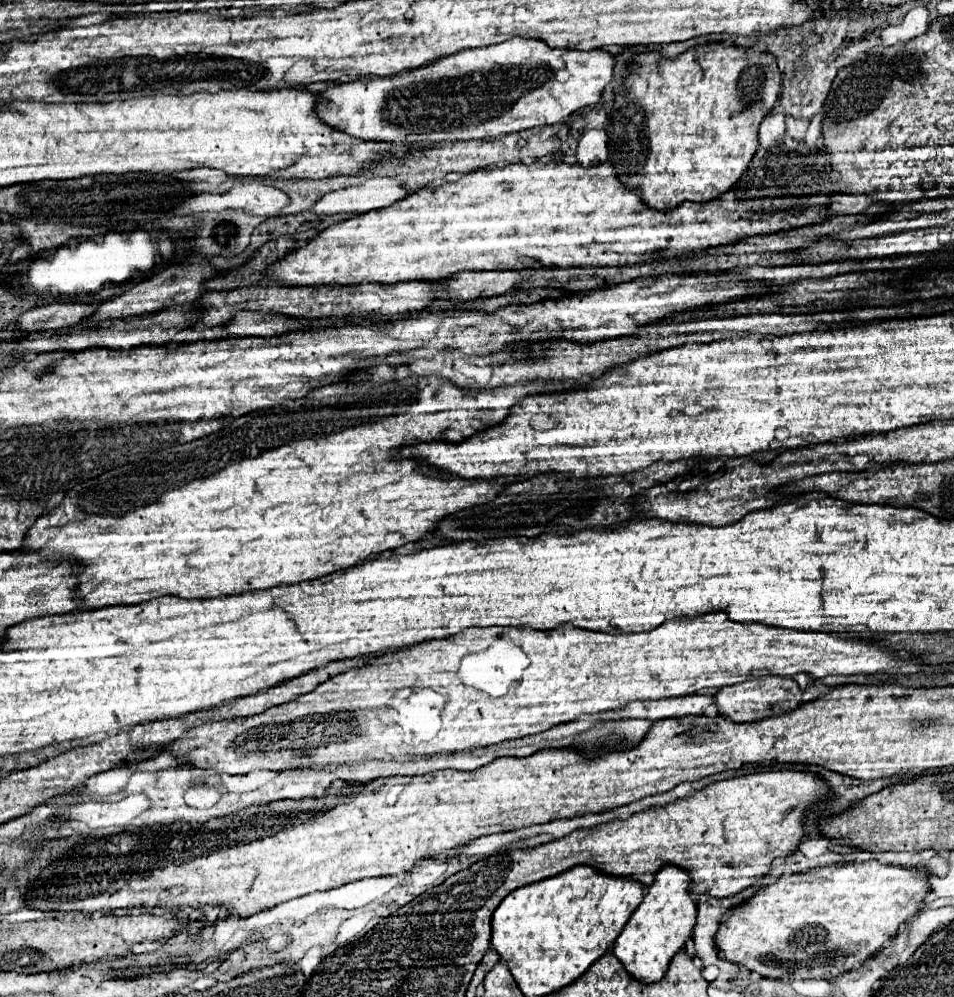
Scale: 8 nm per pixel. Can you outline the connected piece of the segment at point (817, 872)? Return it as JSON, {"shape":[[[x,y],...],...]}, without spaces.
{"shape":[[[877,861],[815,867],[807,873],[777,879],[773,885],[759,889],[751,899],[727,913],[715,935],[715,945],[727,961],[745,965],[749,971],[767,979],[833,979],[855,969],[885,947],[891,937],[897,935],[899,925],[919,911],[927,893],[929,883],[919,869],[879,865]]]}

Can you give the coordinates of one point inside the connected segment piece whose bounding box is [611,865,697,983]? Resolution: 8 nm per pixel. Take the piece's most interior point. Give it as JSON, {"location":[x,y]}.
{"location":[659,928]}

